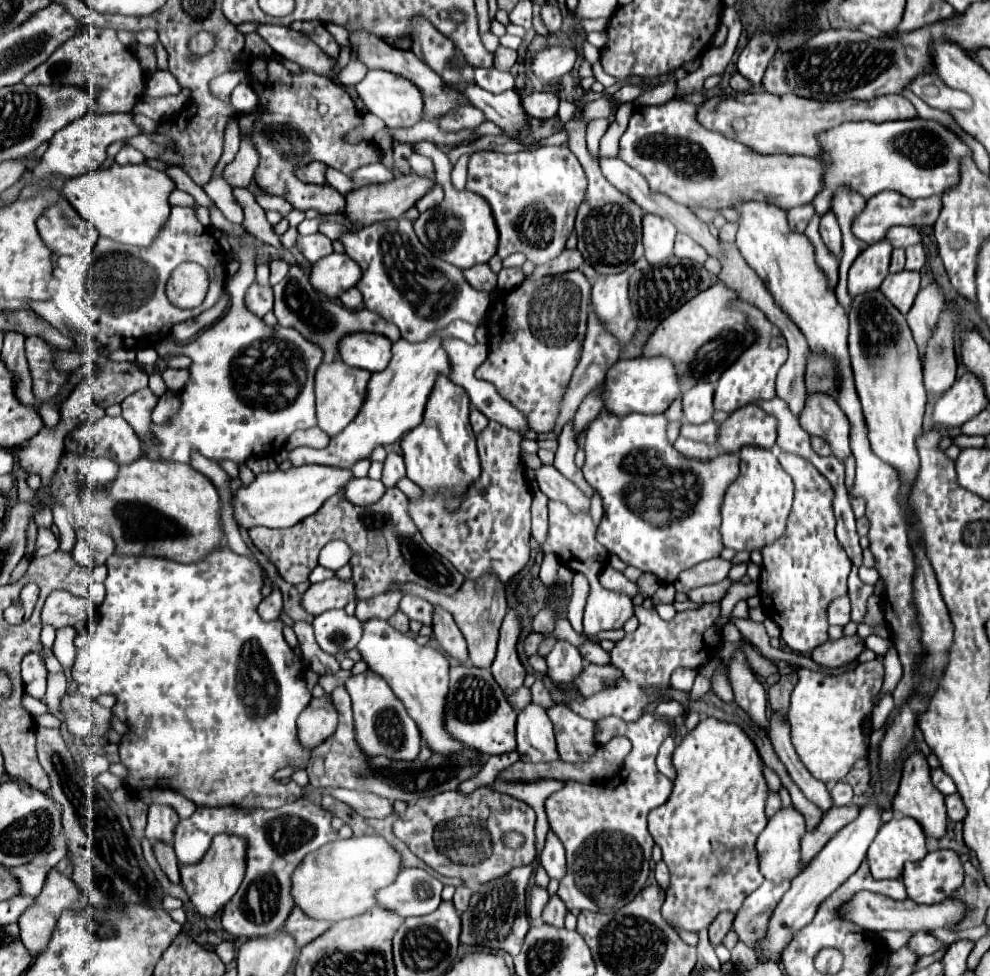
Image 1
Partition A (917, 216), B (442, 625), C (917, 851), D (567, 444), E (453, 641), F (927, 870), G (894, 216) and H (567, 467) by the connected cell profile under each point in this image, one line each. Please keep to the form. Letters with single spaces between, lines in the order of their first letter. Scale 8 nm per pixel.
A G
B E
C
D H
F

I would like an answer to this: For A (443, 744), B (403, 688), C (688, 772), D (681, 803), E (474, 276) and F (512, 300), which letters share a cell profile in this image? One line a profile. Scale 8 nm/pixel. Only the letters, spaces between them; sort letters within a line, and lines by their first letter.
A B
C D
E
F

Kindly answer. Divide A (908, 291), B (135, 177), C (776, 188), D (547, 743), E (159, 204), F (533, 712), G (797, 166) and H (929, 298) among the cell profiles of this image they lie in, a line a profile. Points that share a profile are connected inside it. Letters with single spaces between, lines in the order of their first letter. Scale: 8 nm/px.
A
B E
C G
D F
H

